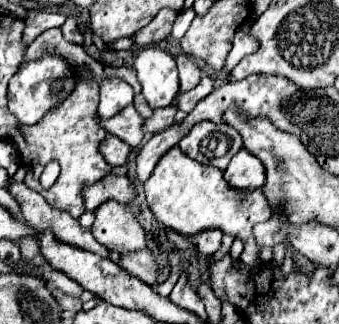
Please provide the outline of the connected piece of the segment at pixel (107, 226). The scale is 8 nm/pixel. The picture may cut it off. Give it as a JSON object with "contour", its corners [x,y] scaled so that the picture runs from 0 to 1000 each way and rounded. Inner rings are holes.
{"contour":[[[313,617],[289,636],[289,648],[277,648],[277,667],[283,679],[271,691],[271,728],[319,772],[342,772],[360,784],[431,765],[425,704],[407,691],[372,630]]]}

